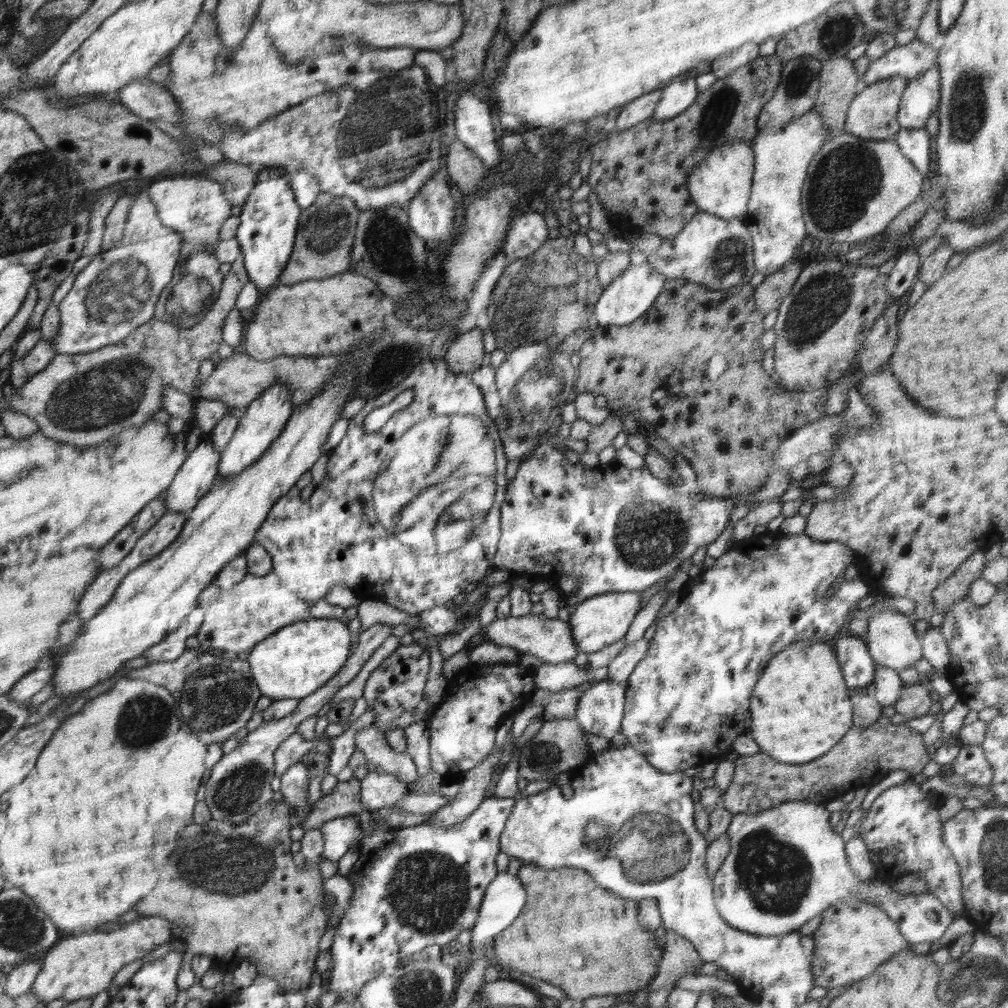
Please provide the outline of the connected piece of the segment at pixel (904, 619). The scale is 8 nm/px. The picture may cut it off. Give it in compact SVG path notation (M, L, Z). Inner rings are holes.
M896 610L885 612L874 612L868 619L868 638L866 645L876 664L882 664L888 668L894 668L898 672L912 668L922 660L922 643L918 634L914 631L913 621L910 616L904 615Z

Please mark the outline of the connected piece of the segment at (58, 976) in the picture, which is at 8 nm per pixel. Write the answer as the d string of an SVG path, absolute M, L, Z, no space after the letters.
M141 916L134 922L122 924L114 932L93 930L76 935L65 936L61 944L42 957L41 970L29 991L36 1000L48 1005L61 999L67 1003L81 999L93 999L99 993L107 991L114 976L124 967L144 959L158 946L172 940L170 921L164 917Z

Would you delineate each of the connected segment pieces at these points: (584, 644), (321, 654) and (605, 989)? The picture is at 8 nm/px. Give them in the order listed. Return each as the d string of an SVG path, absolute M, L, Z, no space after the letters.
M614 592L594 596L576 605L570 613L568 623L570 623L570 631L572 631L578 652L590 654L622 640L634 616L640 612L641 602L642 592Z
M308 618L267 636L251 648L245 660L263 696L301 699L317 691L344 666L352 653L350 635L347 621Z
M523 863L518 870L518 878L526 886L528 902L522 910L522 916L518 916L508 930L494 937L492 952L495 964L516 969L550 985L568 986L560 990L567 997L580 1001L590 996L616 996L626 992L633 995L651 984L663 960L663 946L659 944L654 931L640 925L637 900L614 896L615 893L600 888L588 872L582 872L578 867L546 870L534 863Z

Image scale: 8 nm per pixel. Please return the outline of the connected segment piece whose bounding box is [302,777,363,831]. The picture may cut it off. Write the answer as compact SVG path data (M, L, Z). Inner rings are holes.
M358 778L339 782L330 795L322 796L312 804L312 812L304 820L305 831L319 829L325 822L359 813L362 809L360 802L361 784Z

